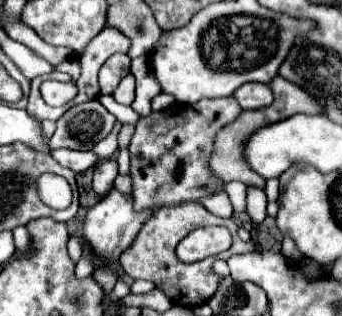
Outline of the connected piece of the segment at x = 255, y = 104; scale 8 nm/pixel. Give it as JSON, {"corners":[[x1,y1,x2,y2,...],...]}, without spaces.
{"corners":[[246,83,234,91,234,99,242,109,262,109,272,105,272,91,262,83]]}

